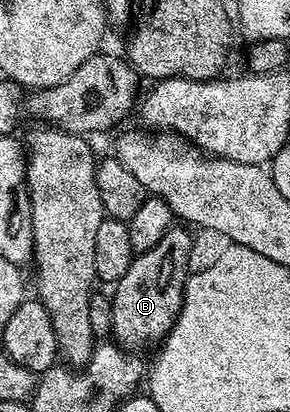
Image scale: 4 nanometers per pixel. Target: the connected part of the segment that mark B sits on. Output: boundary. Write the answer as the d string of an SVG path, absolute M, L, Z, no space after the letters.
M174 226L166 234L162 234L162 242L150 250L133 255L130 270L122 274L122 278L114 286L111 293L113 306L112 336L115 343L125 350L140 350L136 348L155 349L165 338L168 331L176 325L176 317L180 315L184 305L184 294L188 280L188 255L192 252L192 236L184 226Z

